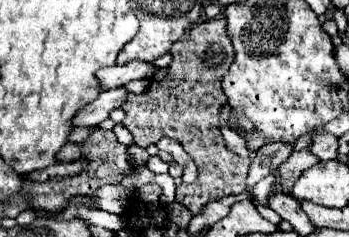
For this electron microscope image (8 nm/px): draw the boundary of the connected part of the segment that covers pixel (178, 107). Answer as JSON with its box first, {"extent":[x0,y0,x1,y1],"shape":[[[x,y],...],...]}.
{"extent":[123,18,251,214],"shape":[[[213,18],[213,20],[205,20],[193,26],[191,34],[181,38],[179,42],[175,42],[175,46],[171,48],[173,54],[173,62],[167,66],[167,74],[157,74],[151,78],[151,84],[147,88],[147,92],[143,94],[131,94],[131,98],[127,100],[127,106],[123,106],[123,110],[127,112],[123,124],[127,126],[127,130],[133,134],[133,142],[147,148],[149,144],[155,144],[161,136],[169,136],[175,138],[183,144],[183,148],[187,150],[187,154],[193,158],[193,162],[197,164],[199,176],[192,184],[182,183],[176,187],[176,201],[183,206],[187,206],[193,214],[199,214],[201,208],[209,202],[209,200],[219,200],[227,194],[241,194],[247,188],[247,172],[251,162],[247,162],[247,158],[237,156],[235,152],[231,152],[225,146],[223,134],[219,130],[219,110],[225,104],[225,94],[221,90],[221,80],[227,74],[231,62],[233,62],[233,44],[227,36],[227,20],[225,18]]]}

